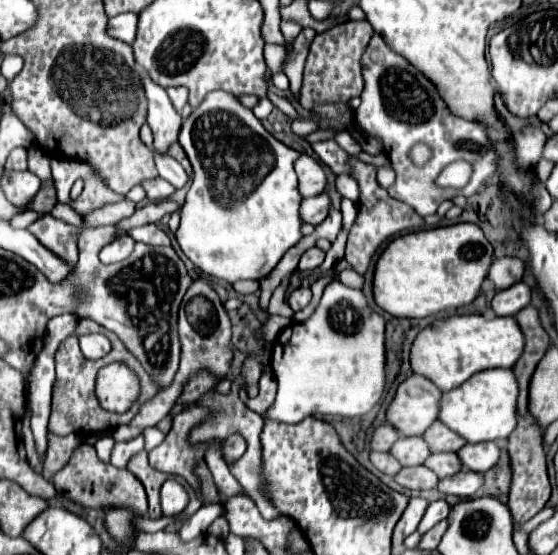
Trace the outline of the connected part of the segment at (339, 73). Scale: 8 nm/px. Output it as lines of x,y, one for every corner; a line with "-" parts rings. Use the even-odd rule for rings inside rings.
349,20
315,35
305,63
303,85
299,89
299,101
303,103
305,109
311,109
317,103
337,103
337,101
347,103
349,99
361,95
365,85
361,75
361,57
373,33
375,31
367,20
-
345,29
347,33
343,33

